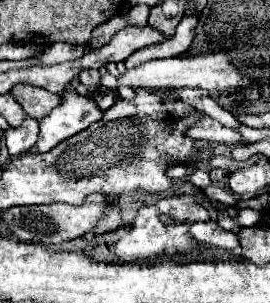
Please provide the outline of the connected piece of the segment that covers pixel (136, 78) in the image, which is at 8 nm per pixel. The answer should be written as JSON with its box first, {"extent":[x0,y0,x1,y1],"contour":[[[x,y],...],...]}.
{"extent":[98,54,254,90],"contour":[[[216,54],[216,56],[194,56],[194,58],[156,58],[156,60],[148,60],[142,62],[130,70],[126,70],[120,76],[112,76],[112,74],[102,74],[98,86],[100,88],[108,88],[108,90],[116,90],[120,86],[130,86],[130,88],[138,88],[138,86],[148,86],[148,88],[202,88],[202,90],[230,90],[230,88],[238,88],[238,86],[250,86],[254,84],[252,78],[242,76],[236,66],[226,60],[224,56]]]}

